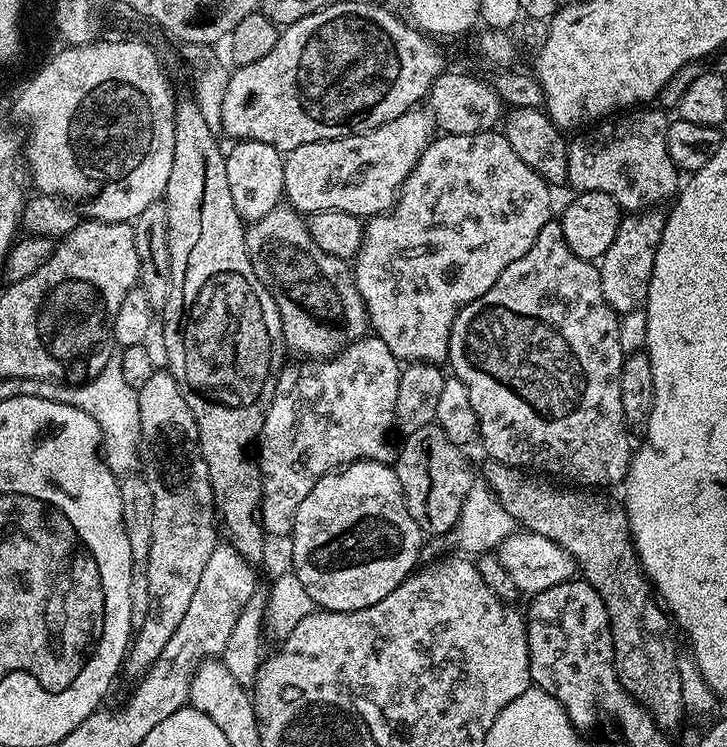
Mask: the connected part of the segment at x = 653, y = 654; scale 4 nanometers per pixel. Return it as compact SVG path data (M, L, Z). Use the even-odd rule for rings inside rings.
M494 459L487 461L482 479L492 490L492 495L512 516L513 521L521 529L542 534L542 538L550 538L558 546L562 546L572 555L579 575L588 581L598 594L602 594L602 602L606 602L606 610L610 614L610 634L614 642L614 658L616 673L622 686L642 707L654 718L659 728L671 730L686 720L682 700L682 681L678 674L678 649L672 637L674 624L669 613L662 607L661 601L654 595L654 589L640 567L640 559L632 544L632 535L628 529L628 516L624 512L623 503L619 499L611 500L603 496L600 490L581 490L576 486L557 486L551 479L541 478L536 474L526 474L523 468L512 468Z

